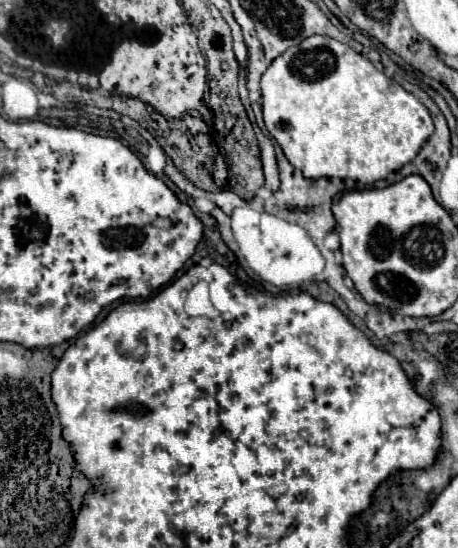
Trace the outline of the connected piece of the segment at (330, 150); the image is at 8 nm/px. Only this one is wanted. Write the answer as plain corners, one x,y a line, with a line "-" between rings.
310,35
300,45
290,47
288,51
284,51
280,57
276,57
272,61
272,65
262,75
262,115
264,115
264,123
266,123
268,133
278,141
278,145
282,147
286,159
296,169
300,169
304,173
304,177
308,177
308,179
340,177
340,179
354,179
354,181
364,183
364,185
370,185
374,181
380,181
390,171
398,171
402,165
406,165
406,161
412,161
416,157
418,149
430,137
430,133
434,133
434,125
432,125
432,119
430,119
428,109
412,93
408,93
394,79
388,79
382,71
378,71
370,59
366,59
360,53
356,53
346,43
340,43
340,41
336,41
332,37
326,37
326,35

